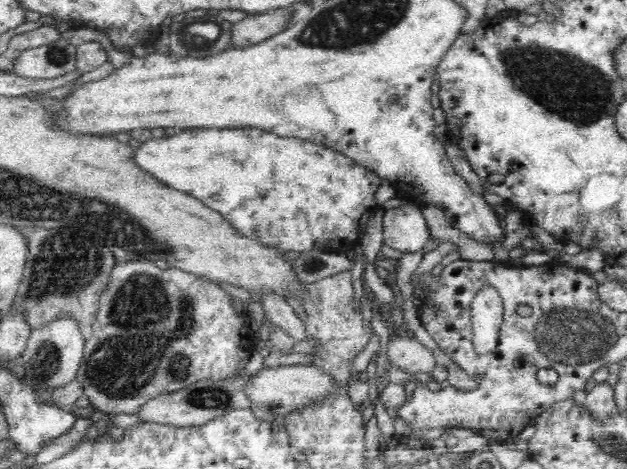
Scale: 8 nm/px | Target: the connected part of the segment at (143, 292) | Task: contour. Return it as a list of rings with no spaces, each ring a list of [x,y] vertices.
[[[150,260],[118,261],[112,270],[107,288],[101,293],[101,304],[95,322],[92,324],[91,336],[84,344],[82,362],[76,376],[76,380],[81,383],[83,395],[87,396],[91,405],[98,408],[102,413],[111,415],[117,413],[136,414],[145,402],[161,396],[162,393],[175,392],[175,390],[195,384],[199,380],[219,381],[228,379],[237,370],[240,361],[248,355],[251,341],[248,318],[240,316],[239,312],[235,312],[235,309],[231,306],[230,298],[231,296],[217,282],[210,281],[203,275],[175,267],[161,270],[155,265],[155,261]]]

